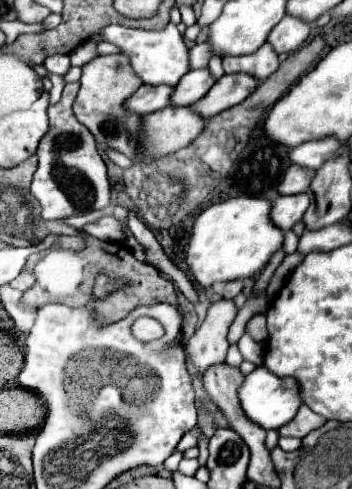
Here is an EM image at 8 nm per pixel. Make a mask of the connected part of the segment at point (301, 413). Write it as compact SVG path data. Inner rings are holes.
M302 406L296 414L296 418L292 422L288 422L286 426L280 428L280 436L296 436L296 438L304 438L306 434L310 434L310 430L316 430L318 426L322 426L322 422L326 422L322 416L314 414L308 406Z

